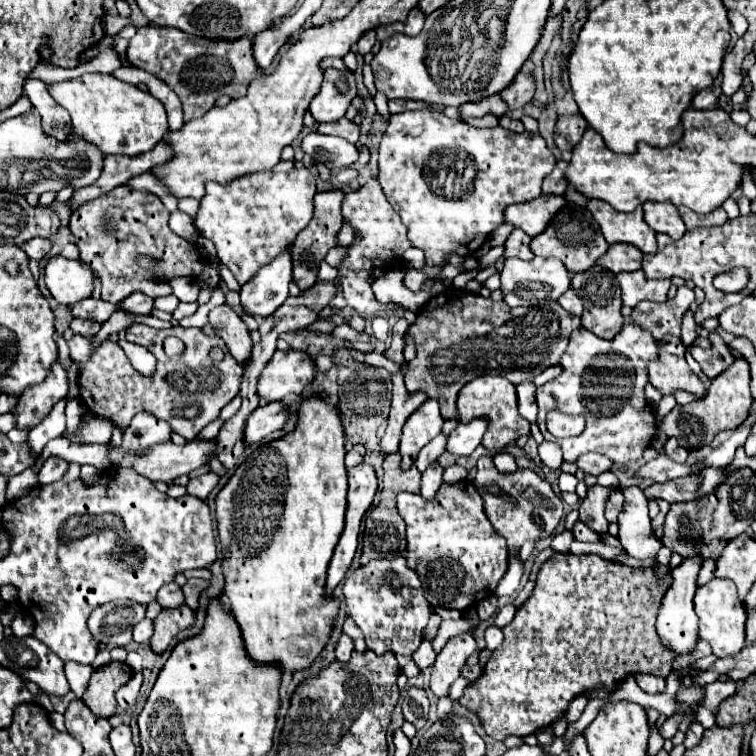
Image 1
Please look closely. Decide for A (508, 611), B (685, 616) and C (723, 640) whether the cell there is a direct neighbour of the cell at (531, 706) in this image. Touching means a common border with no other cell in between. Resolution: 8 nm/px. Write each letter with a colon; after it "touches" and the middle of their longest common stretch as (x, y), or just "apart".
A: touches (511, 619)
B: touches (656, 619)
C: apart

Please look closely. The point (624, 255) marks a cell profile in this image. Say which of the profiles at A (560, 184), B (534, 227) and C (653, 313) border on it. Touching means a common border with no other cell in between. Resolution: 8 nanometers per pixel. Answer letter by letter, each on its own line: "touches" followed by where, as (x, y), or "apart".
A: apart
B: apart
C: apart

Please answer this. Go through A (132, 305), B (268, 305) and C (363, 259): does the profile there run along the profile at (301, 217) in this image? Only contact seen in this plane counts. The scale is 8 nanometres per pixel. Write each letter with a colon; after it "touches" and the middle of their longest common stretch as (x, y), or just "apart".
A: apart
B: touches (265, 263)
C: apart

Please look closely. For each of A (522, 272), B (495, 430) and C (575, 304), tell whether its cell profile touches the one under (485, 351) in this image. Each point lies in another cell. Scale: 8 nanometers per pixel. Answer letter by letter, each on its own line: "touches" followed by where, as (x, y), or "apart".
A: touches (539, 305)
B: touches (475, 378)
C: touches (568, 310)

